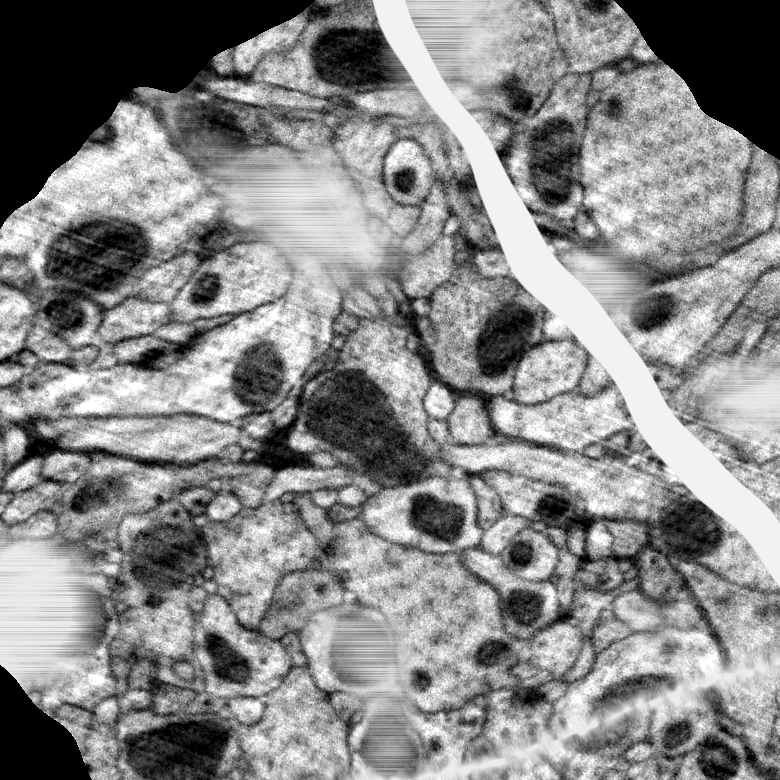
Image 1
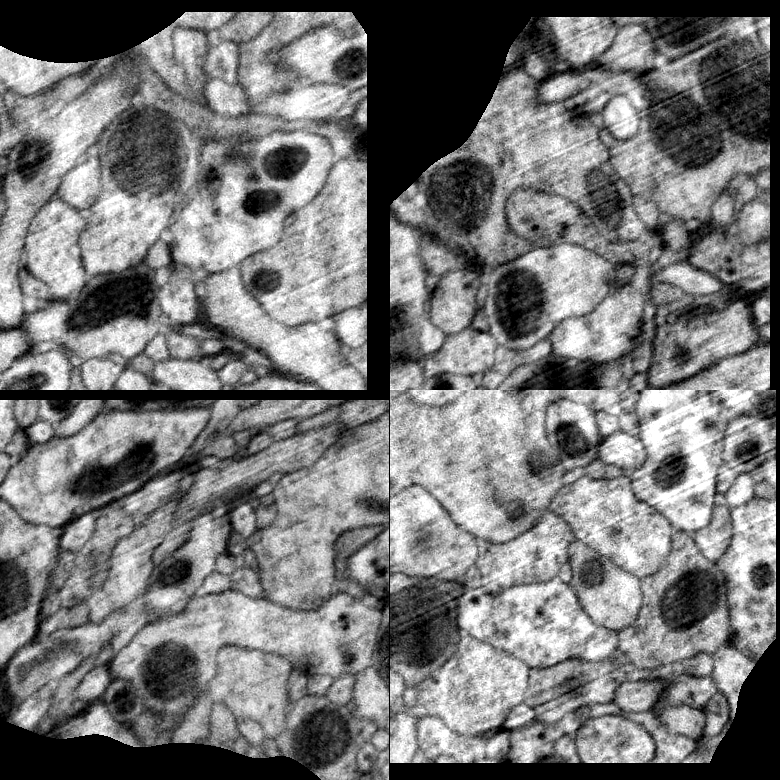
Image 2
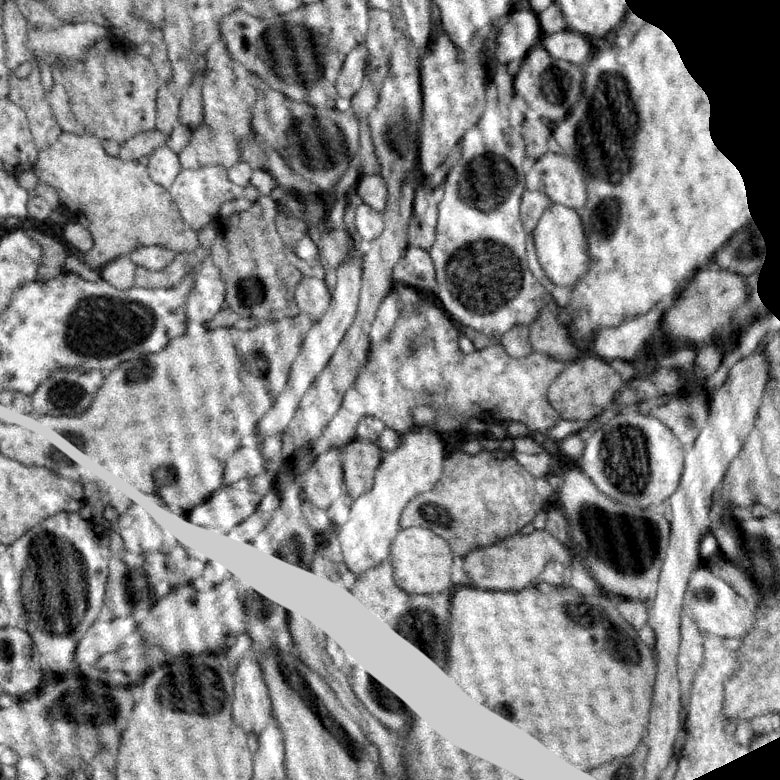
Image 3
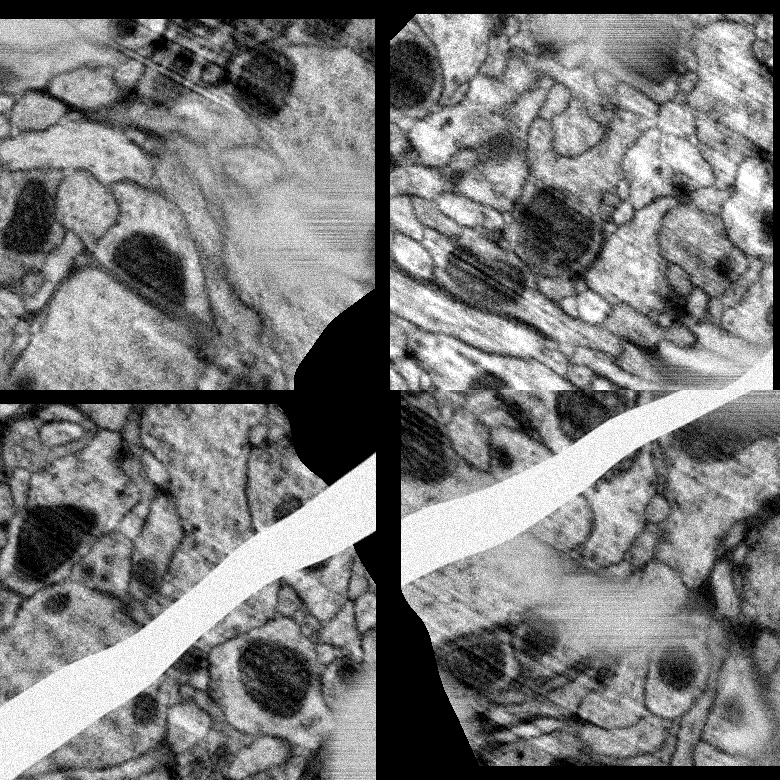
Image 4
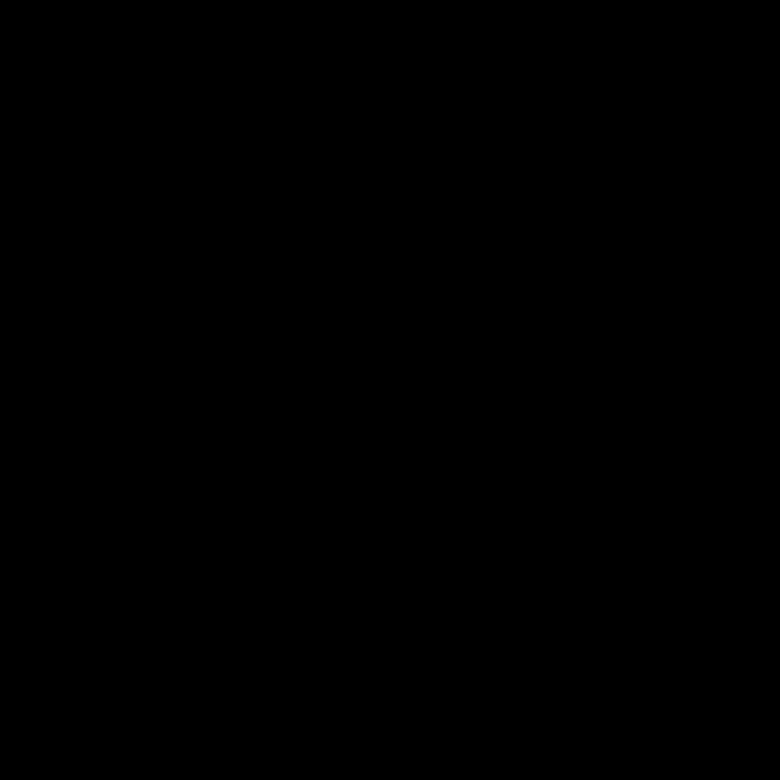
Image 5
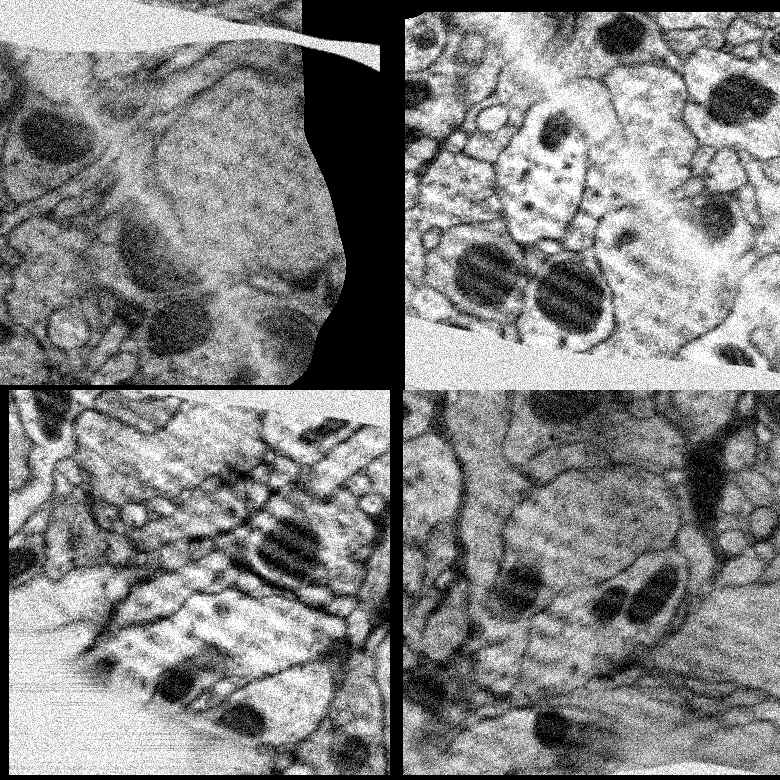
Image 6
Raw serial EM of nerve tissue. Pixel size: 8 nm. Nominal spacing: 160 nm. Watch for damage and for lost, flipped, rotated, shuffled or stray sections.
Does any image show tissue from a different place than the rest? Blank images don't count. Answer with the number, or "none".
none

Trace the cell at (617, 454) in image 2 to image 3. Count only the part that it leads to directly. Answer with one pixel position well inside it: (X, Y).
(142, 528)

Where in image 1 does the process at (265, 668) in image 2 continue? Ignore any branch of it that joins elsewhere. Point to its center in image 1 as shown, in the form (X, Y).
(164, 550)

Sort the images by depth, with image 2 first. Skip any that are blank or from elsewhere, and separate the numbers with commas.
2, 6, 1, 4, 3

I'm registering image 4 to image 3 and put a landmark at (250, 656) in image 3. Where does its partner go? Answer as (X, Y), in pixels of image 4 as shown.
(218, 114)

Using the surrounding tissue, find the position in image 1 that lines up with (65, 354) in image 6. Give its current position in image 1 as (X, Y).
(378, 144)

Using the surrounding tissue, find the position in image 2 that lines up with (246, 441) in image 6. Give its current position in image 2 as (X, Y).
(384, 444)

